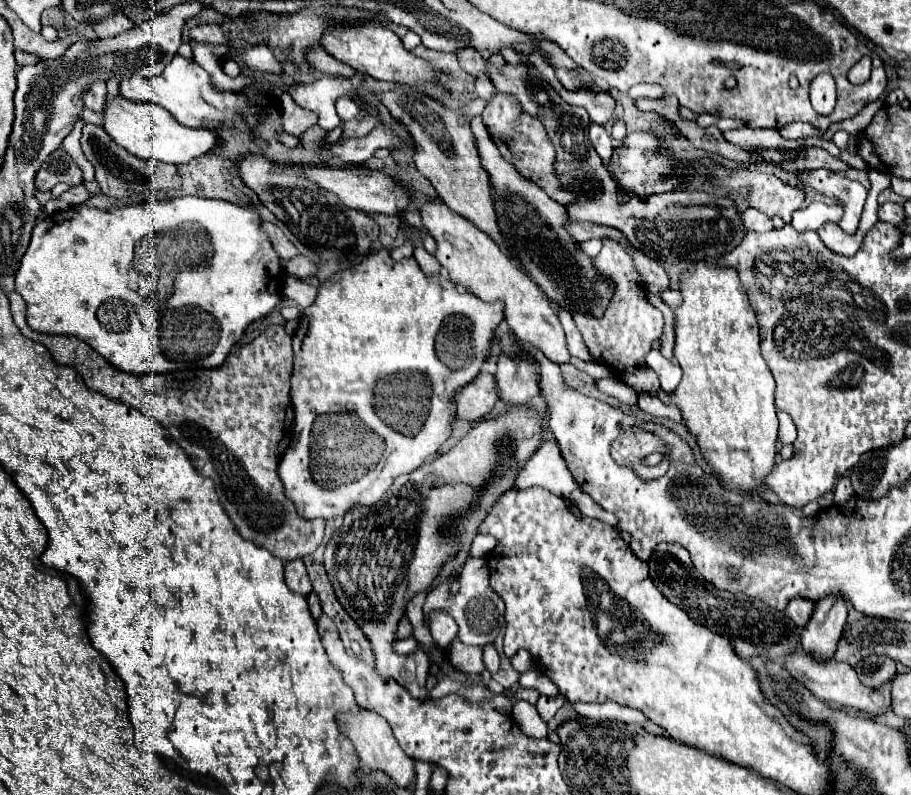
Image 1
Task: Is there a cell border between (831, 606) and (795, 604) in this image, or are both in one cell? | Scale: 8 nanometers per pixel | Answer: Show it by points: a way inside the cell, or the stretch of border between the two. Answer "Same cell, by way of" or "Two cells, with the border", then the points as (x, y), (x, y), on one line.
Two cells, with the border (800, 629), (804, 628), (806, 626), (806, 623), (808, 623), (808, 621), (810, 621), (810, 619), (812, 618), (812, 615), (815, 611), (815, 604)

